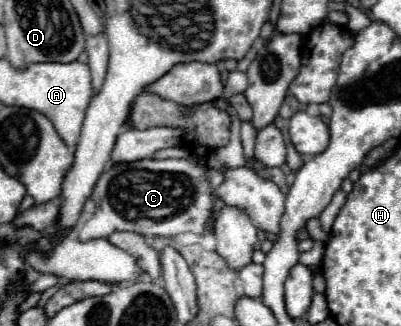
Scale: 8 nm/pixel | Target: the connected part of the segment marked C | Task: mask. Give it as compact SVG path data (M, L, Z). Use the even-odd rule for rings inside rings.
M138 160L132 164L114 164L108 166L102 176L98 178L92 200L96 202L94 216L80 228L80 240L92 240L96 236L106 238L118 230L130 230L144 236L176 236L180 232L194 232L194 234L210 234L212 228L208 226L212 220L214 210L214 196L212 186L206 174L206 166L192 162L192 160Z

